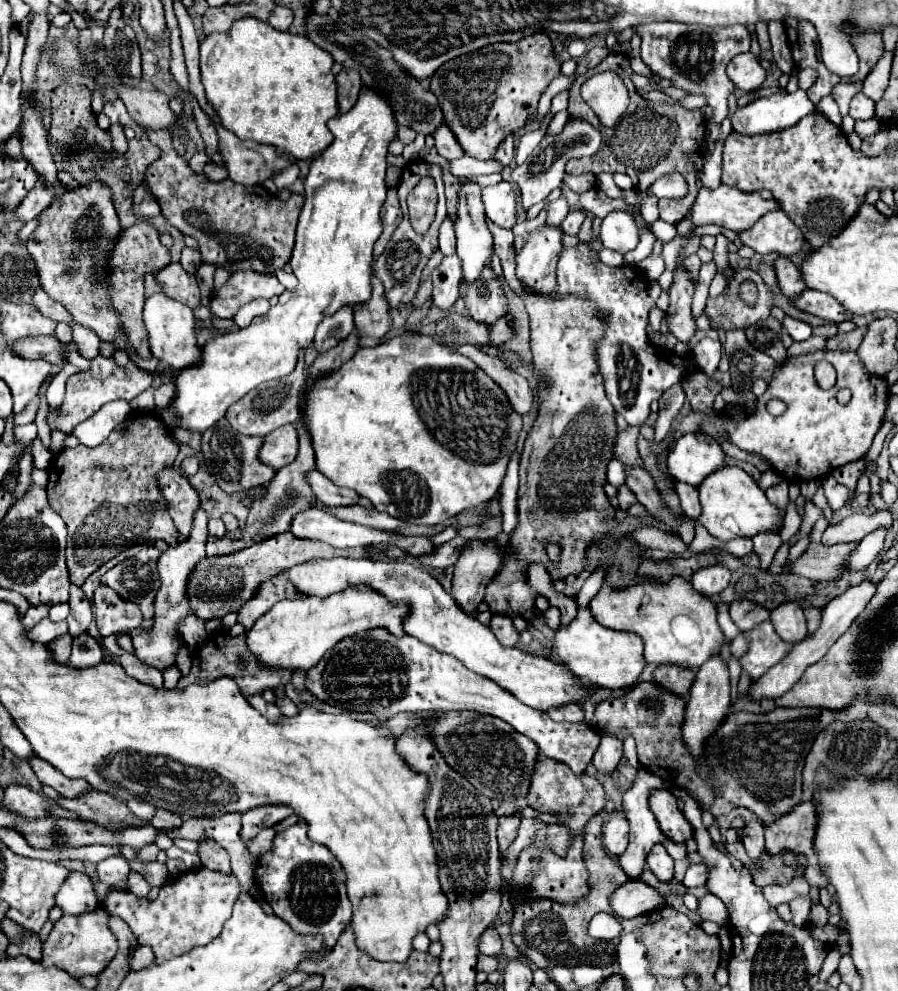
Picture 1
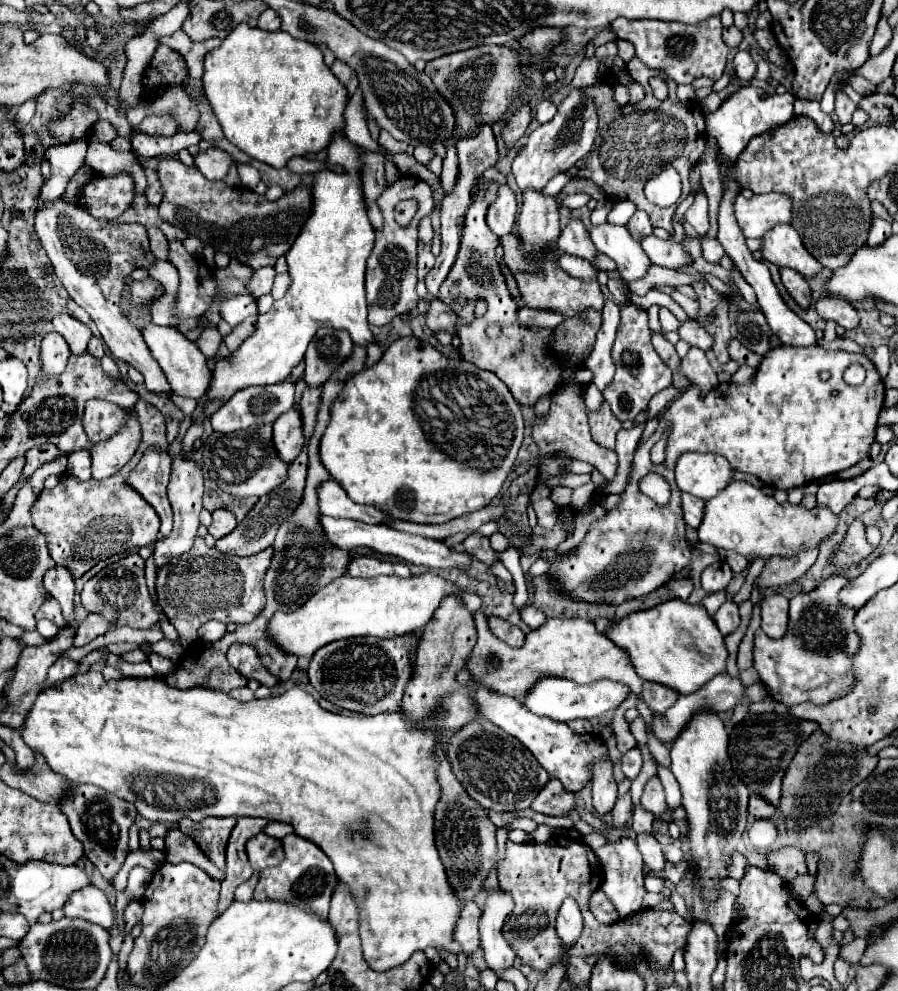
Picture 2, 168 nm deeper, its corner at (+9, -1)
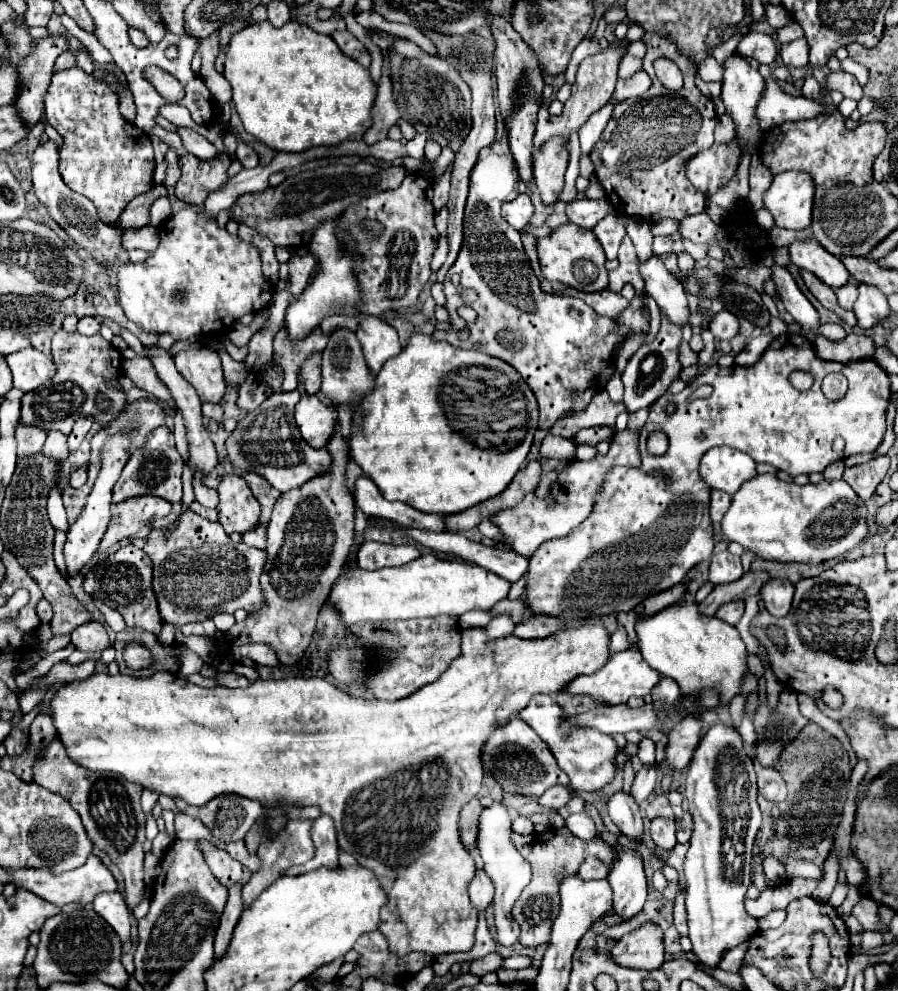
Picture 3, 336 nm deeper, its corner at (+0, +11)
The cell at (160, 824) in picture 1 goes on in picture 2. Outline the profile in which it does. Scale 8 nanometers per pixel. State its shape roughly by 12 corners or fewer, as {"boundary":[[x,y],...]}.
{"boundary":[[178,828],[166,834],[166,862],[190,862],[224,880],[196,842]]}

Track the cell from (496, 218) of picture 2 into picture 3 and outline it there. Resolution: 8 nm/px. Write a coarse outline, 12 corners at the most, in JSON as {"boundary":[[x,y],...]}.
{"boundary":[[519,194],[503,208],[505,218],[515,230],[529,224],[533,212],[527,194]]}

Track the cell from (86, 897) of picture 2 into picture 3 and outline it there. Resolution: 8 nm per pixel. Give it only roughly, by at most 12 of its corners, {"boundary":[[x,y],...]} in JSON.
{"boundary":[[119,892],[93,900],[123,944],[131,942],[131,914]]}

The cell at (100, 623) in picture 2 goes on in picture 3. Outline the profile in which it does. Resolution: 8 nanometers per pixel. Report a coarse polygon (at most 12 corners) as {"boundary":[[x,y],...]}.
{"boundary":[[91,620],[71,632],[81,652],[103,652],[111,646],[105,626]]}

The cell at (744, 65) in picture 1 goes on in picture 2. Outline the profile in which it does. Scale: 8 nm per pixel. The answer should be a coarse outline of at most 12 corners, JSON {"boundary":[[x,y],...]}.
{"boundary":[[736,52],[732,66],[740,80],[752,80],[756,64],[748,52]]}

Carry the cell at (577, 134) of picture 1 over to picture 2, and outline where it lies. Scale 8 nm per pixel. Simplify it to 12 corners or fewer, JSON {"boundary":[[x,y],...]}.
{"boundary":[[572,90],[550,122],[530,134],[514,158],[522,192],[590,152],[598,116]]}

